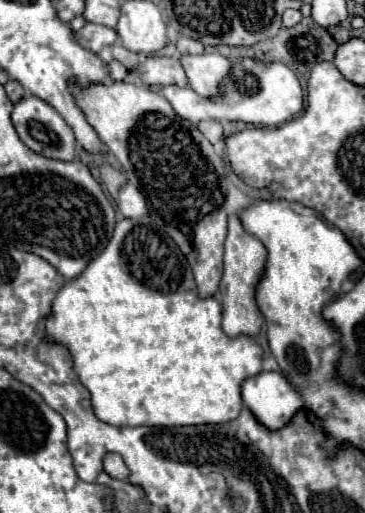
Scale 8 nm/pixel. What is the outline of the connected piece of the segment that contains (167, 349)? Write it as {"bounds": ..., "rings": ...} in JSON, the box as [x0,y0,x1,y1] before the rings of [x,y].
{"bounds":[46,217,262,427],"rings":[[[140,217],[140,219],[118,221],[116,227],[114,227],[114,235],[108,241],[106,249],[98,257],[94,257],[88,263],[88,267],[76,279],[68,281],[60,289],[58,297],[52,303],[52,313],[46,319],[46,333],[48,333],[48,341],[52,341],[56,345],[64,345],[68,349],[68,353],[72,357],[72,363],[74,363],[74,371],[76,371],[80,383],[90,391],[92,409],[94,409],[94,413],[100,421],[104,421],[108,425],[116,425],[116,427],[138,427],[138,425],[178,427],[178,425],[226,423],[230,419],[236,419],[240,409],[242,409],[240,383],[246,377],[252,377],[252,375],[262,371],[262,349],[260,349],[260,345],[250,337],[228,339],[226,333],[220,327],[220,321],[222,321],[220,303],[216,299],[200,299],[198,297],[192,271],[190,271],[184,255],[176,247],[176,243],[172,241],[172,237],[168,237],[168,233],[164,233],[162,229],[154,227],[154,221],[150,217]]]}

